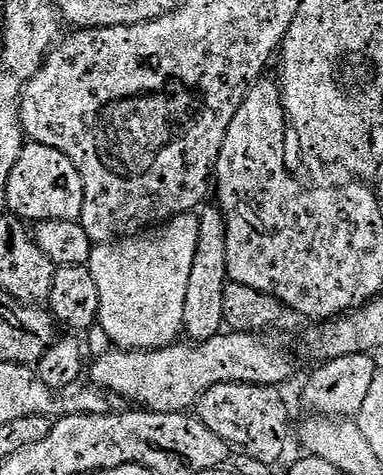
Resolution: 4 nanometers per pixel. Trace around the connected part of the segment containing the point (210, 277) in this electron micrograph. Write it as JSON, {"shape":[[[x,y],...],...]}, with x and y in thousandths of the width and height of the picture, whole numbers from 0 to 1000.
{"shape":[[[551,432],[517,446],[520,472],[514,528],[504,539],[501,573],[493,575],[491,615],[483,617],[483,667],[478,697],[499,718],[554,714],[585,691],[582,617],[593,585],[593,484],[587,457],[569,434]]]}

